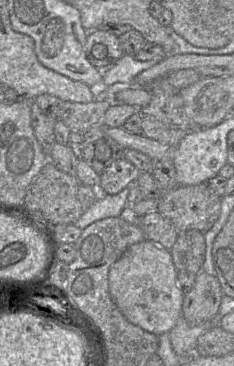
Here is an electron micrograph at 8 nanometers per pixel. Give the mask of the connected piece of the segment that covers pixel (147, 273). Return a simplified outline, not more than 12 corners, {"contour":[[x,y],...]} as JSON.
{"contour":[[130,245],[108,273],[128,322],[157,336],[182,315],[171,253]]}

